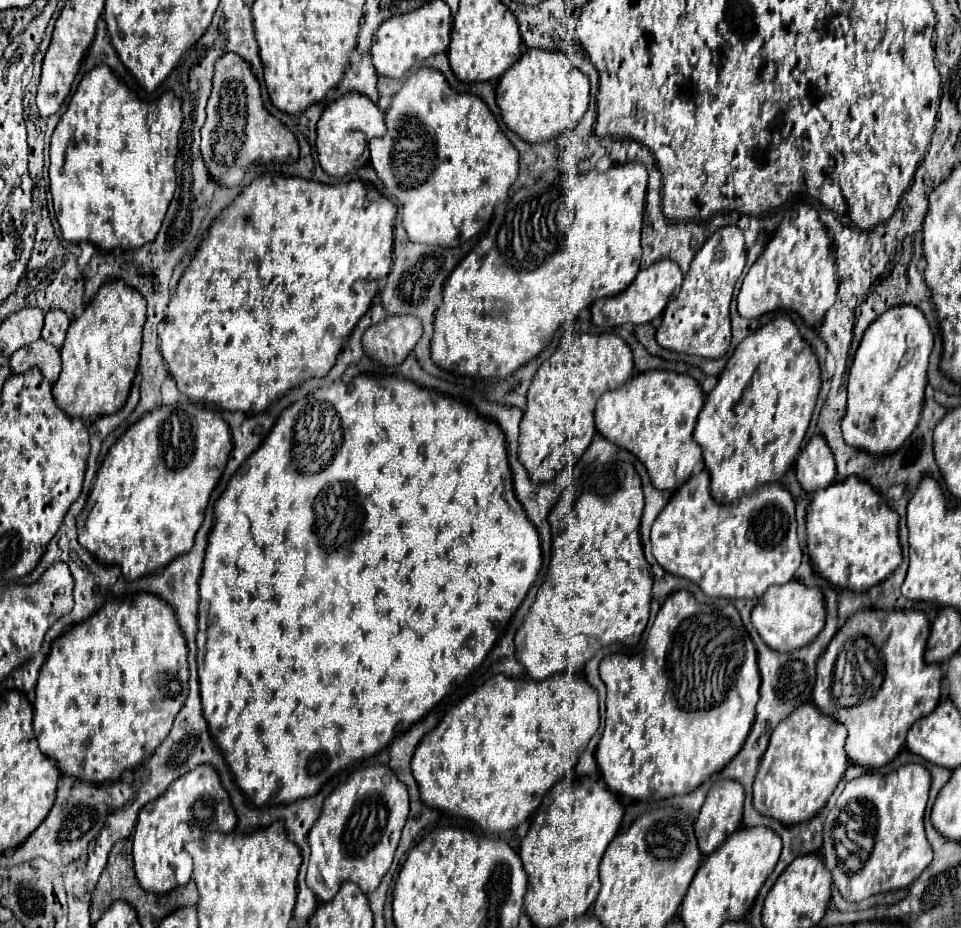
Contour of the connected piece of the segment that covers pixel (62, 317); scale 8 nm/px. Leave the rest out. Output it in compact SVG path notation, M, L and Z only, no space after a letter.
M48 310L46 318L44 318L44 330L42 330L42 338L46 342L50 342L56 348L62 348L62 342L66 338L66 330L70 326L70 318L66 312L62 310Z

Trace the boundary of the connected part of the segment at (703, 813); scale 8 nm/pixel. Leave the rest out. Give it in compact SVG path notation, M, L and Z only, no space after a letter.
M718 780L710 788L694 824L698 846L704 856L710 856L734 830L738 830L742 802L744 788L736 780Z

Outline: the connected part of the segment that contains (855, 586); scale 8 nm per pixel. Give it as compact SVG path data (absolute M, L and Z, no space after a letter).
M854 476L814 492L806 514L806 536L814 574L842 590L866 592L902 564L898 514L868 482Z

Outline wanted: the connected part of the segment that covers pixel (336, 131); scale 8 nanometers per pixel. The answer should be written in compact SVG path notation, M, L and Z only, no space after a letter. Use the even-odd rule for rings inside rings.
M358 92L344 94L336 102L332 102L322 118L318 120L318 160L328 176L344 176L350 170L356 170L368 162L368 142L376 136L386 134L384 112L366 96Z

